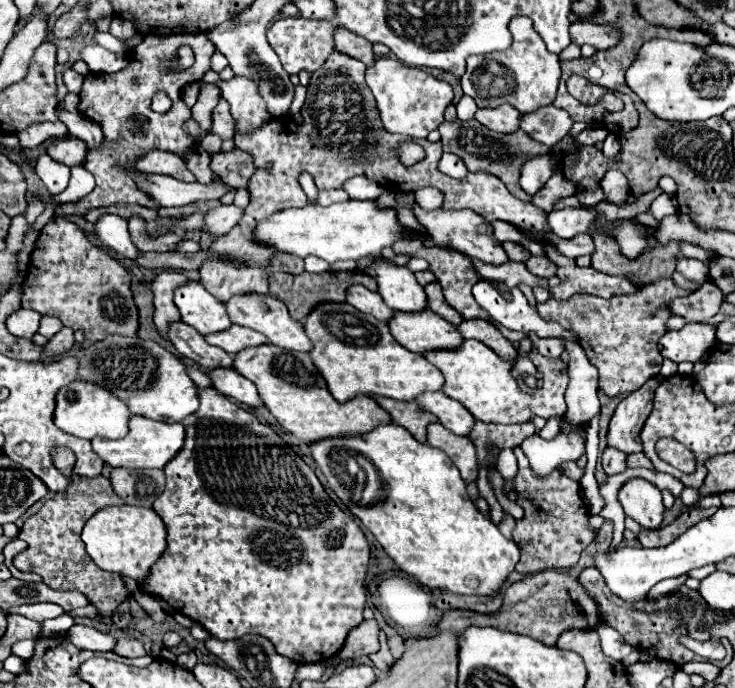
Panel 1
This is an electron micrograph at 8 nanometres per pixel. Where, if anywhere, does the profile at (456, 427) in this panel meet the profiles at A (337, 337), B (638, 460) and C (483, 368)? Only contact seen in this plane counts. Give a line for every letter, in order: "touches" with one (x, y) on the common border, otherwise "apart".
A: touches (426, 390)
B: apart
C: touches (459, 402)

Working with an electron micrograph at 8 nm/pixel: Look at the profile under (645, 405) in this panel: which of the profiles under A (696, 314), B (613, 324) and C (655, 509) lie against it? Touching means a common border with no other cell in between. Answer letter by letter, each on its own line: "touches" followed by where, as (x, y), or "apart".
A: apart
B: touches (641, 385)
C: apart

